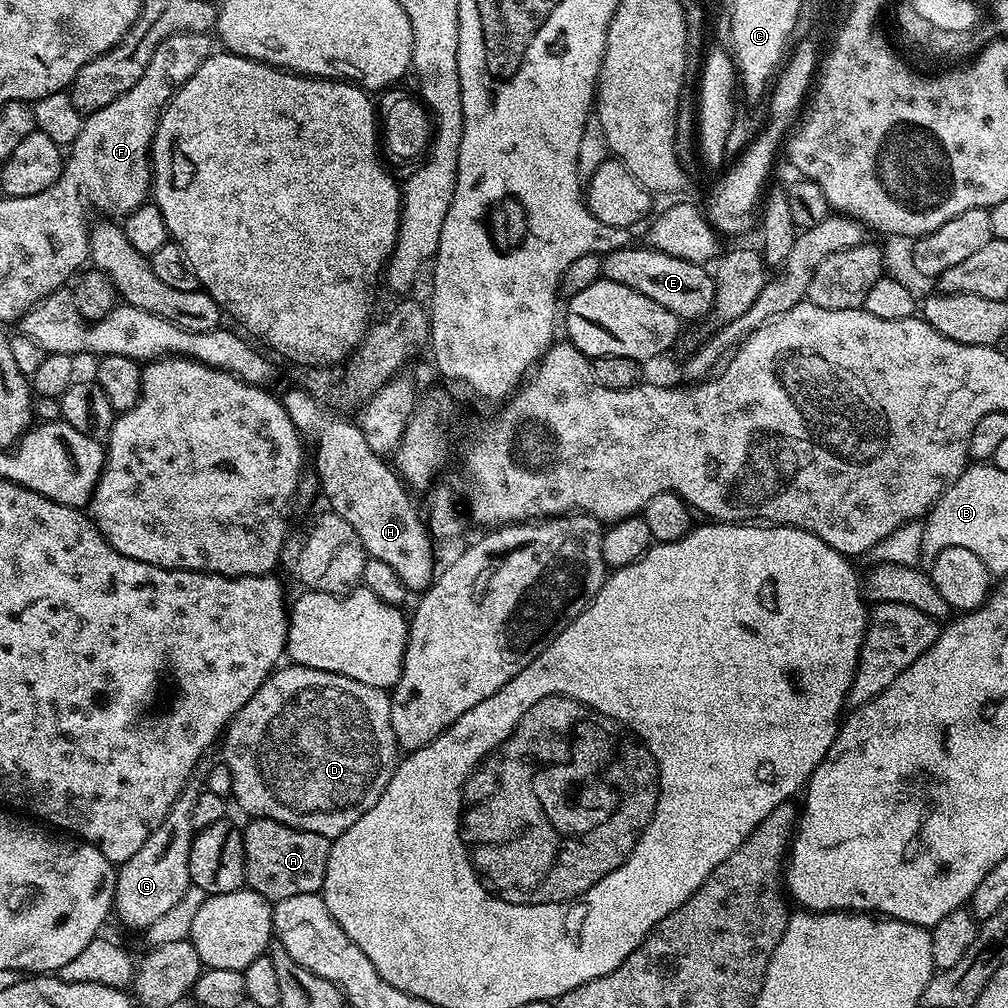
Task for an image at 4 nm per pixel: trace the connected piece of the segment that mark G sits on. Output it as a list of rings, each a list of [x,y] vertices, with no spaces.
[[[201,762],[192,771],[192,777],[184,783],[184,789],[170,806],[170,810],[162,818],[162,822],[142,842],[134,858],[119,865],[116,873],[116,898],[114,916],[117,916],[128,928],[147,930],[152,923],[158,922],[163,914],[179,904],[186,894],[192,879],[190,878],[190,846],[194,829],[192,814],[194,802],[198,802],[200,793],[205,791],[209,765]]]

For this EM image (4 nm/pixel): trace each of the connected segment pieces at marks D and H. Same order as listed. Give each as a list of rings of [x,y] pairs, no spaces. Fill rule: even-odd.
[[[289,663],[288,668],[284,667],[277,667],[276,671],[262,682],[260,689],[253,694],[246,706],[242,706],[242,710],[236,712],[223,733],[224,756],[222,756],[222,762],[230,770],[230,778],[232,779],[231,799],[236,800],[237,806],[242,811],[249,812],[247,814],[249,817],[261,816],[267,820],[282,822],[291,828],[335,838],[346,830],[350,830],[350,826],[354,826],[354,822],[358,822],[358,818],[362,818],[362,814],[366,814],[366,810],[370,810],[370,806],[374,806],[374,802],[378,802],[378,798],[382,798],[382,790],[386,790],[386,782],[390,782],[390,778],[396,769],[398,745],[394,726],[390,722],[390,696],[385,689],[366,686],[366,682],[354,682],[354,678],[346,678],[342,674],[334,674],[326,670],[314,670],[293,663]]]
[[[292,388],[285,396],[282,396],[282,403],[286,414],[290,414],[290,422],[299,430],[301,437],[316,440],[316,469],[318,475],[318,488],[329,500],[331,511],[337,512],[354,530],[358,530],[358,538],[362,538],[362,546],[367,550],[369,557],[373,560],[387,562],[394,569],[394,574],[402,578],[409,593],[419,594],[432,583],[437,575],[436,552],[432,549],[434,537],[428,530],[423,515],[416,513],[412,505],[409,489],[403,480],[400,479],[395,467],[380,457],[374,450],[370,450],[369,443],[362,428],[355,419],[347,420],[336,412],[331,412],[322,401],[316,396],[311,396],[304,388]]]

